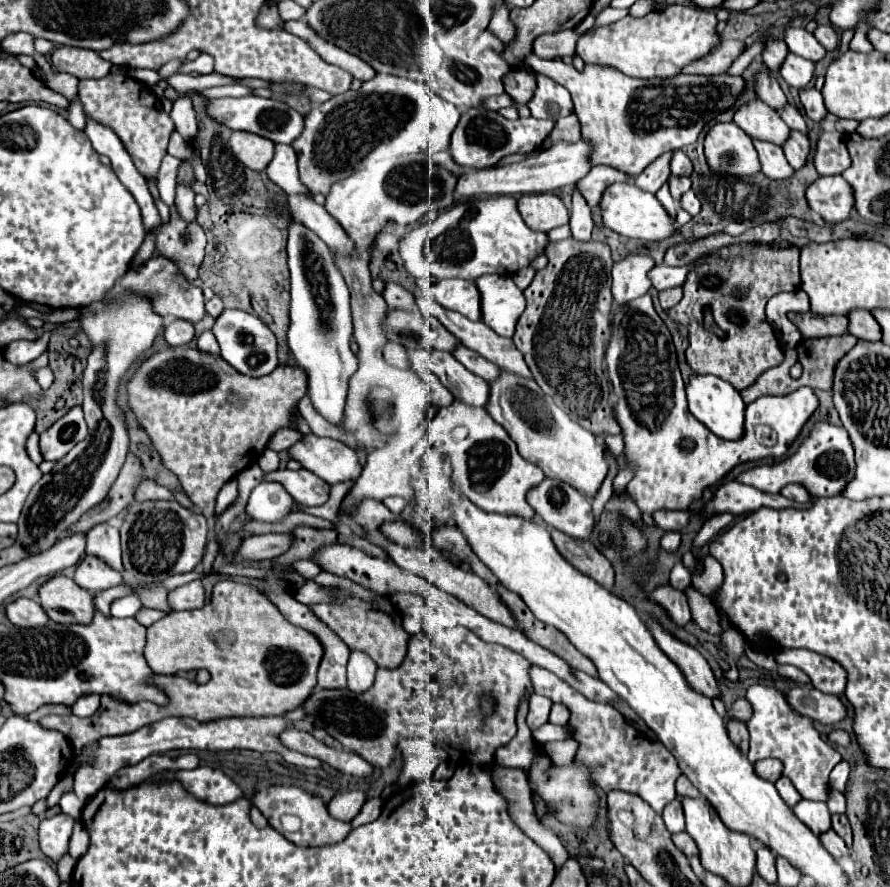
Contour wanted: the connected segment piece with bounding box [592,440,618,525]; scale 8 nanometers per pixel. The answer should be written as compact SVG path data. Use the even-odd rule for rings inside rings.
M604 440L602 441L602 445L604 448L605 458L609 462L609 472L592 501L592 511L596 525L599 521L601 513L605 510L605 504L613 494L613 479L618 473L618 464L616 458L607 451Z

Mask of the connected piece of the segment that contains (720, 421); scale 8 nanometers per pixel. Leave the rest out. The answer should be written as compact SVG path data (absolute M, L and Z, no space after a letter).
M691 375L689 383L685 385L685 393L687 393L687 407L691 411L691 415L701 421L711 433L715 433L721 439L741 439L743 437L743 411L745 411L745 403L741 398L741 394L731 383L713 377L713 375Z

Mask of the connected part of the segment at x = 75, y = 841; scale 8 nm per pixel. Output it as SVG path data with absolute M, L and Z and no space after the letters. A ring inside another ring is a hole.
M77 825L69 841L69 855L73 859L79 859L81 855L85 855L87 849L89 849L89 833L85 831L85 825Z

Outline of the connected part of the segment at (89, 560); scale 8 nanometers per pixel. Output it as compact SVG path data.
M85 555L75 569L75 581L79 587L95 593L119 585L123 581L123 575L119 571L113 571L103 559L97 559L95 555Z

